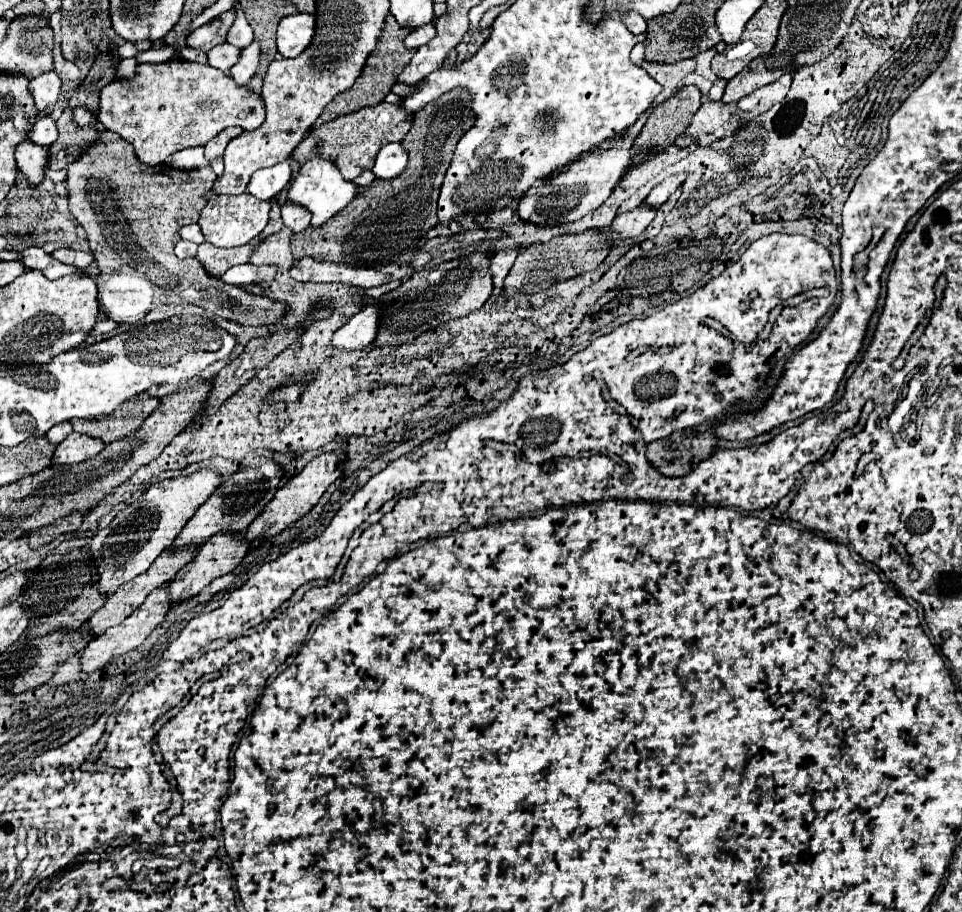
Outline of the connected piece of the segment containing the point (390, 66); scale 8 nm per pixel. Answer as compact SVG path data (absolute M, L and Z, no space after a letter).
M387 14L387 26L383 26L383 36L379 38L379 46L375 46L375 50L371 52L371 58L367 58L367 66L363 66L363 74L359 74L355 86L351 86L351 90L343 92L343 94L337 94L331 104L327 104L321 112L321 116L315 120L313 126L321 126L341 114L349 114L349 112L357 112L359 108L365 108L365 106L375 106L377 102L383 102L383 98L389 94L391 86L395 84L399 72L405 68L407 60L413 58L415 50L413 48L407 48L403 44L405 36L409 34L409 30L405 26L397 26L397 20L393 18L393 14Z

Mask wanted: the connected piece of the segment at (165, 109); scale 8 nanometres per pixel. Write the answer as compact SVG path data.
M175 58L171 62L139 64L135 78L107 84L101 90L99 120L105 130L133 144L141 162L157 166L183 148L205 146L205 142L215 138L223 128L259 128L265 122L265 106L259 94L247 86L239 86L225 72L209 64Z

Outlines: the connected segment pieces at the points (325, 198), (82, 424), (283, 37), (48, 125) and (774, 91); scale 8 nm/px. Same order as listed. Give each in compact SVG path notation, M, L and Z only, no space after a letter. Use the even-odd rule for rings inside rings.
M315 157L299 166L299 172L287 190L287 202L297 202L297 206L307 208L312 214L311 224L324 224L341 211L341 208L355 194L357 194L356 185L352 181L343 180L340 171L332 161ZM339 186L343 188L339 190Z
M157 398L127 400L123 402L123 406L119 406L119 410L115 410L115 414L109 414L107 418L93 418L93 420L74 418L70 422L75 432L111 444L113 440L133 434L139 428L139 424L153 412L157 402L159 402Z
M295 14L285 16L277 28L277 50L283 58L297 58L315 36L315 16Z
M39 116L39 120L35 122L35 126L29 134L29 140L39 146L51 146L57 140L55 120L51 116Z
M783 74L783 78L779 78L777 82L767 84L767 86L763 86L763 88L755 90L751 96L741 98L739 102L731 102L731 104L725 104L725 102L711 102L711 100L703 102L703 104L701 104L701 108L697 110L697 114L693 116L691 124L687 126L687 130L685 130L685 132L675 140L675 144L677 144L677 146L681 146L681 148L691 146L691 144L709 146L709 144L711 144L711 142L715 142L715 140L721 140L721 138L725 138L725 136L735 134L743 124L751 122L755 116L759 116L759 114L767 112L773 104L781 102L781 100L787 96L787 92L789 92L791 82L793 82L793 74Z

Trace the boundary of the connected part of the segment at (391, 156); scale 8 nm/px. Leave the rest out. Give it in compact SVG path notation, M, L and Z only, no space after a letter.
M389 143L379 152L375 162L375 176L381 180L387 180L391 176L399 176L399 172L407 166L408 154L401 143Z

